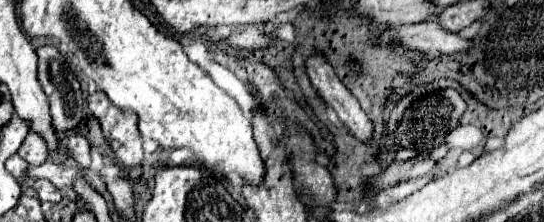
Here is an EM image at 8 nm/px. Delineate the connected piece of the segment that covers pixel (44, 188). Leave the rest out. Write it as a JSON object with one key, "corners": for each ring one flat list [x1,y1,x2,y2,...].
{"corners":[[38,179,38,183,32,185,38,199,40,201,52,201,52,203,58,203,62,199,62,193,52,185,52,183,46,183,46,179]]}

